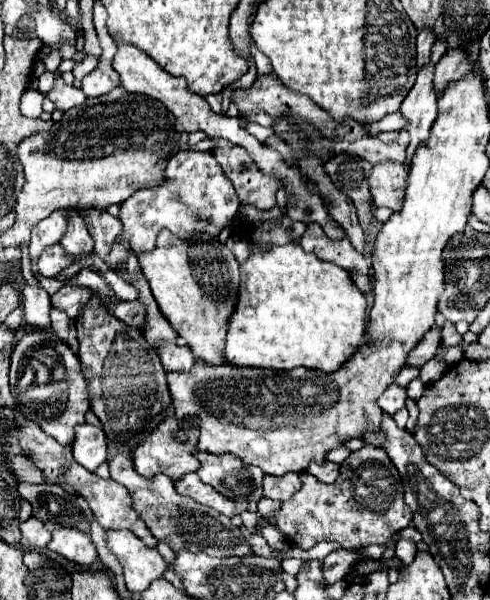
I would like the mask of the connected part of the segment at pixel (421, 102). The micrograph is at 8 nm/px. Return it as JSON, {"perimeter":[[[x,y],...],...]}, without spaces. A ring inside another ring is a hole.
{"perimeter":[[[436,41],[432,47],[432,61],[418,73],[414,87],[410,89],[410,93],[406,95],[406,99],[402,101],[400,113],[402,117],[408,121],[408,125],[404,127],[404,131],[410,135],[410,143],[406,149],[406,161],[404,167],[410,167],[410,159],[416,151],[416,147],[428,139],[428,131],[432,127],[432,123],[436,121],[436,95],[434,95],[434,65],[438,63],[438,59],[446,53],[446,47],[442,41]]]}

